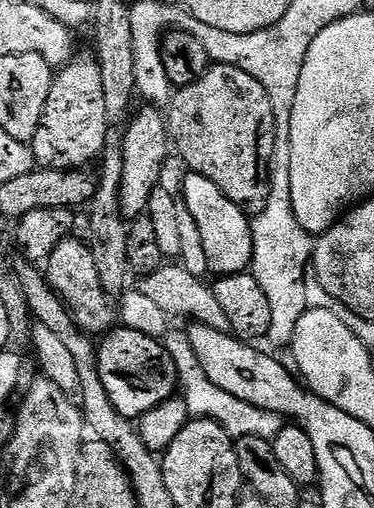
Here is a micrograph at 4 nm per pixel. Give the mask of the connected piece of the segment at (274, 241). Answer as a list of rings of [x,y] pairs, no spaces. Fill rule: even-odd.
[[[285,189],[276,191],[274,198],[267,200],[266,207],[258,215],[253,215],[250,232],[254,255],[250,257],[249,269],[260,288],[264,288],[264,296],[268,296],[270,305],[268,338],[282,344],[289,343],[298,317],[308,306],[304,275],[312,258],[311,235],[301,230],[295,222],[290,213],[290,200]]]

